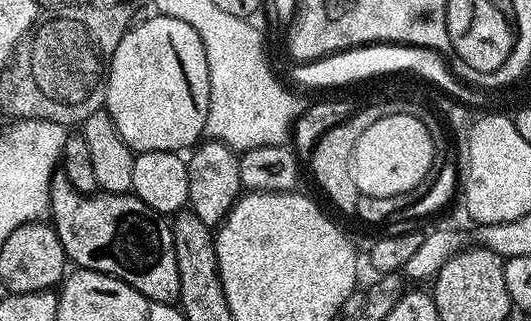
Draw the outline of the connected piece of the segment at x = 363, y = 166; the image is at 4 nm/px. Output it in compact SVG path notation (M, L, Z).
M390 114L388 117L378 119L373 126L369 126L369 130L365 130L365 134L361 134L355 153L351 155L351 173L360 196L375 195L377 198L389 198L405 194L417 187L429 172L431 162L433 162L433 138L429 138L429 130L425 130L425 124L412 115Z

